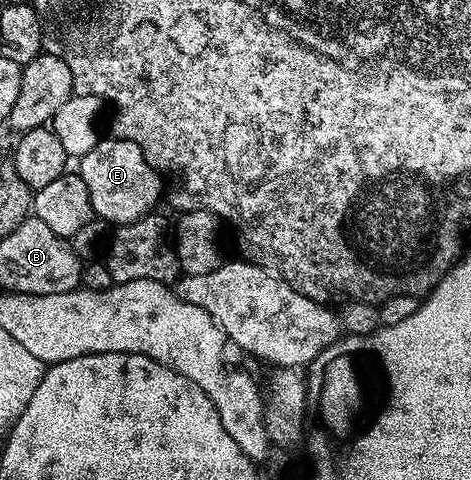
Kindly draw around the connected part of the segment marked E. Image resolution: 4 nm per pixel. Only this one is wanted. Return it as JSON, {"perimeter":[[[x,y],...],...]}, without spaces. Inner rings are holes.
{"perimeter":[[[117,138],[109,139],[99,139],[98,144],[92,146],[92,150],[88,150],[88,154],[80,157],[80,164],[82,164],[80,174],[84,178],[84,186],[88,186],[88,198],[92,198],[92,210],[95,217],[106,221],[111,226],[121,226],[136,222],[142,216],[151,215],[157,209],[154,207],[157,206],[158,199],[162,196],[164,176],[150,165],[142,148],[136,142]]]}

